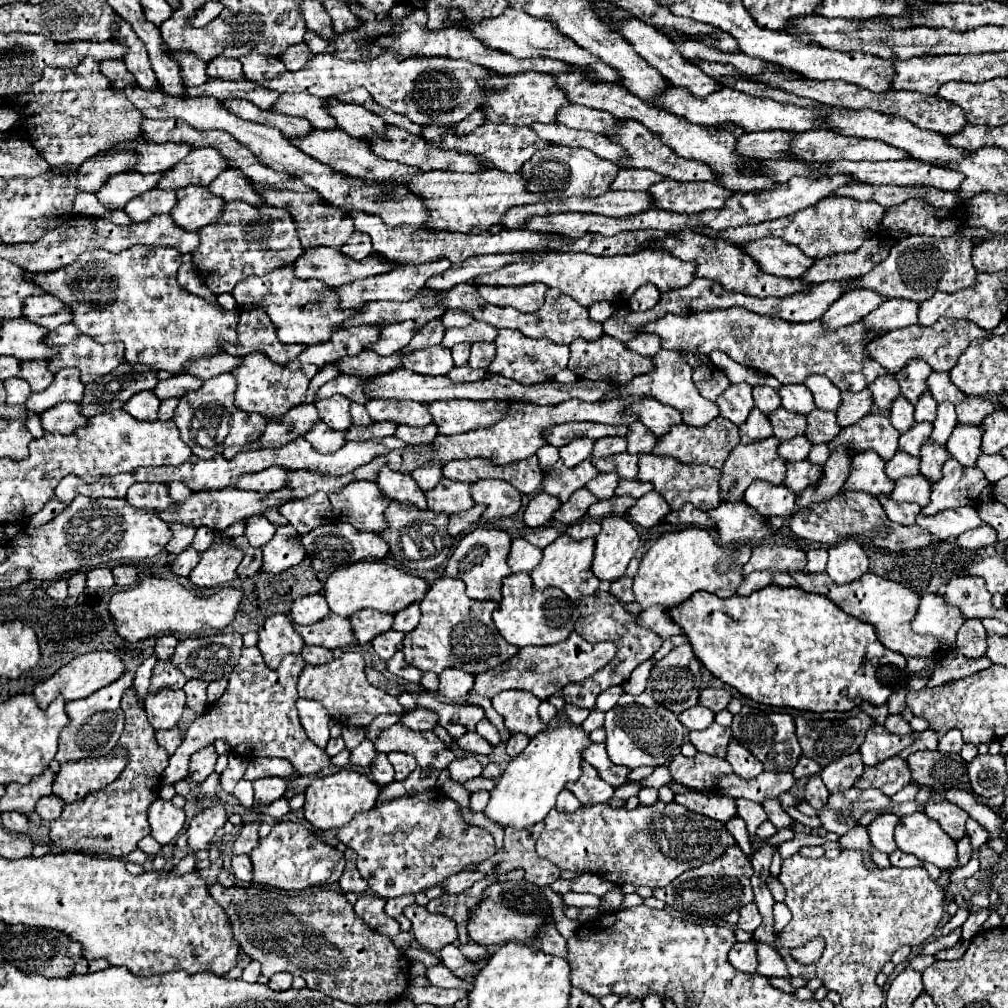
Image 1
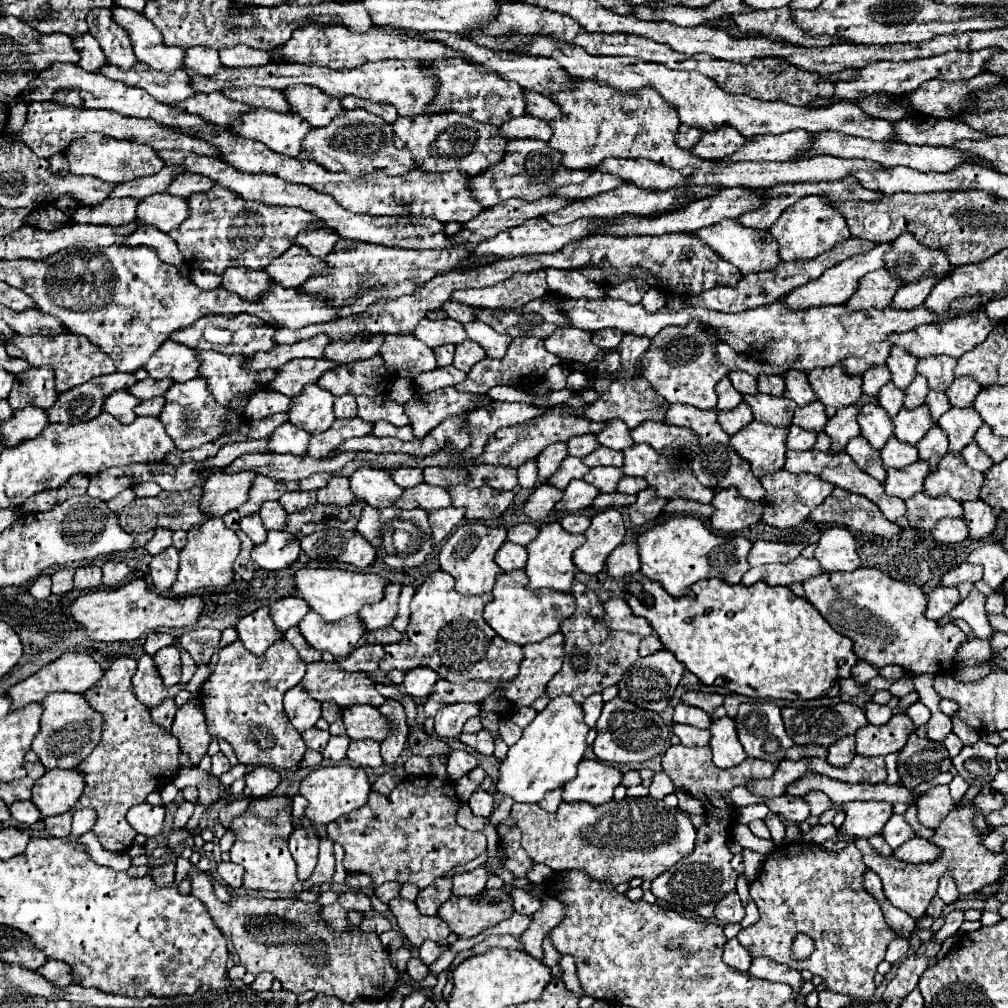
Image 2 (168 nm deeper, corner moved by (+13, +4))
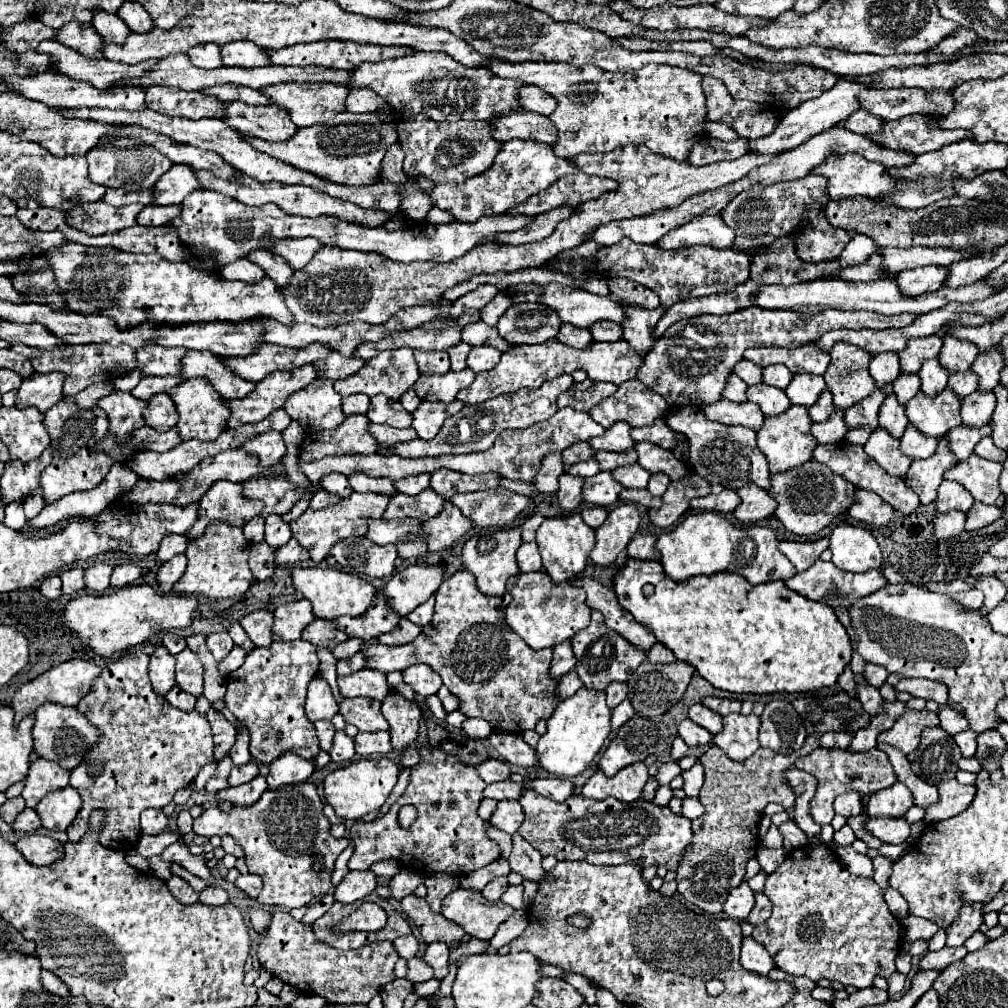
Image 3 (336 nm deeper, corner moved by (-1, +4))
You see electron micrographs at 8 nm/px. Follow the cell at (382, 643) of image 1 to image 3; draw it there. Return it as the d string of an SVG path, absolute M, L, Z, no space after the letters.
M402 617L392 631L382 633L382 635L378 635L376 639L378 639L378 643L382 643L382 645L406 645L406 643L414 641L414 639L420 635L420 631L422 631L420 625L416 625L416 623L408 621L406 617Z

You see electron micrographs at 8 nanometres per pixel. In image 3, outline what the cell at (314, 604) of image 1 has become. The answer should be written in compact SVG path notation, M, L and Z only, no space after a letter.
M306 599L284 603L274 609L272 641L294 641L302 635L304 627L312 621L314 621L314 613Z

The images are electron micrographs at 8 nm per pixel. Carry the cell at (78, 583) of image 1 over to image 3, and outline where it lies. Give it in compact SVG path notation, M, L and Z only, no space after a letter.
M76 567L76 569L68 569L60 575L62 579L62 593L64 595L78 595L84 591L84 569Z

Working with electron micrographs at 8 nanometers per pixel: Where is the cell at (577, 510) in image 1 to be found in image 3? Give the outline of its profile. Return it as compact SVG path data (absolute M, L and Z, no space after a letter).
M600 471L594 477L588 477L584 481L584 491L582 491L582 499L590 505L600 505L600 507L608 507L612 503L618 501L618 495L624 487L612 477L610 471Z

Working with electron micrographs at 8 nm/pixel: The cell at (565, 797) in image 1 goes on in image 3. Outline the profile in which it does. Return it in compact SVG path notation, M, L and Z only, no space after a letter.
M538 777L526 783L526 789L536 791L542 797L554 799L558 803L566 801L574 793L574 785L568 779L558 779L558 777Z

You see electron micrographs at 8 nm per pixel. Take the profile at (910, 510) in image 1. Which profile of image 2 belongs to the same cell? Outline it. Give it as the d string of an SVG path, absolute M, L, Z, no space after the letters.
M786 451L784 469L786 471L792 471L794 475L800 475L800 473L816 473L816 475L822 475L826 481L830 481L836 487L842 487L842 489L852 491L852 493L860 493L860 495L868 497L870 501L874 501L880 507L880 511L884 513L884 517L890 519L890 521L898 521L906 513L904 501L886 495L884 485L880 481L872 479L870 475L866 475L864 471L860 471L856 467L856 463L844 451L838 453L838 455L830 455L830 453L822 453L822 451Z

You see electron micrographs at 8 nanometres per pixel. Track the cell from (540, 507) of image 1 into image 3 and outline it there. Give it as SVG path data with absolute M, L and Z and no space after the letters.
M564 473L560 477L560 489L558 489L558 503L562 507L564 513L574 511L580 501L582 501L582 477L572 477L568 473Z

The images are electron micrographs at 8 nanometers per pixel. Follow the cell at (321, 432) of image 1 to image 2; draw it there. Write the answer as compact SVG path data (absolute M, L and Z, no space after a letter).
M284 423L280 425L272 435L270 435L270 443L268 449L272 453L292 453L292 455L306 455L308 451L308 441L310 441L310 433L298 429L292 423Z

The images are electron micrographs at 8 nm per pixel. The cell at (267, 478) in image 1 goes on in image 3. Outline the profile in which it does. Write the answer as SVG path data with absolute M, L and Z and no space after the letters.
M218 481L202 499L198 501L198 523L186 533L188 539L198 539L206 533L210 521L230 523L232 527L244 527L252 517L260 515L264 503L256 499L246 499L242 495L240 483Z

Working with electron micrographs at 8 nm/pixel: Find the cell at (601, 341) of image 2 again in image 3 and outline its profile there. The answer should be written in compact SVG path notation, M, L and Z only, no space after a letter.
M594 323L590 327L590 333L594 335L594 341L620 341L622 339L622 327L618 323Z

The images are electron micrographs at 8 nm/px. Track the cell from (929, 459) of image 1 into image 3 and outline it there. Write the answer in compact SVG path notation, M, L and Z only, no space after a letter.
M986 423L982 427L966 427L966 425L958 425L952 431L948 431L946 437L950 437L950 447L952 453L958 457L958 461L968 459L974 453L976 443L992 433L992 425Z

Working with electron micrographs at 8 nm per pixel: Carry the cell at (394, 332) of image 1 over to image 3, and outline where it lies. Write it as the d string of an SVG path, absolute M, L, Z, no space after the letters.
M330 351L326 359L322 359L318 363L312 363L312 365L318 371L318 379L336 381L336 379L346 379L348 375L354 375L356 371L360 371L364 361L354 357L354 355L352 357L342 357L338 351Z

